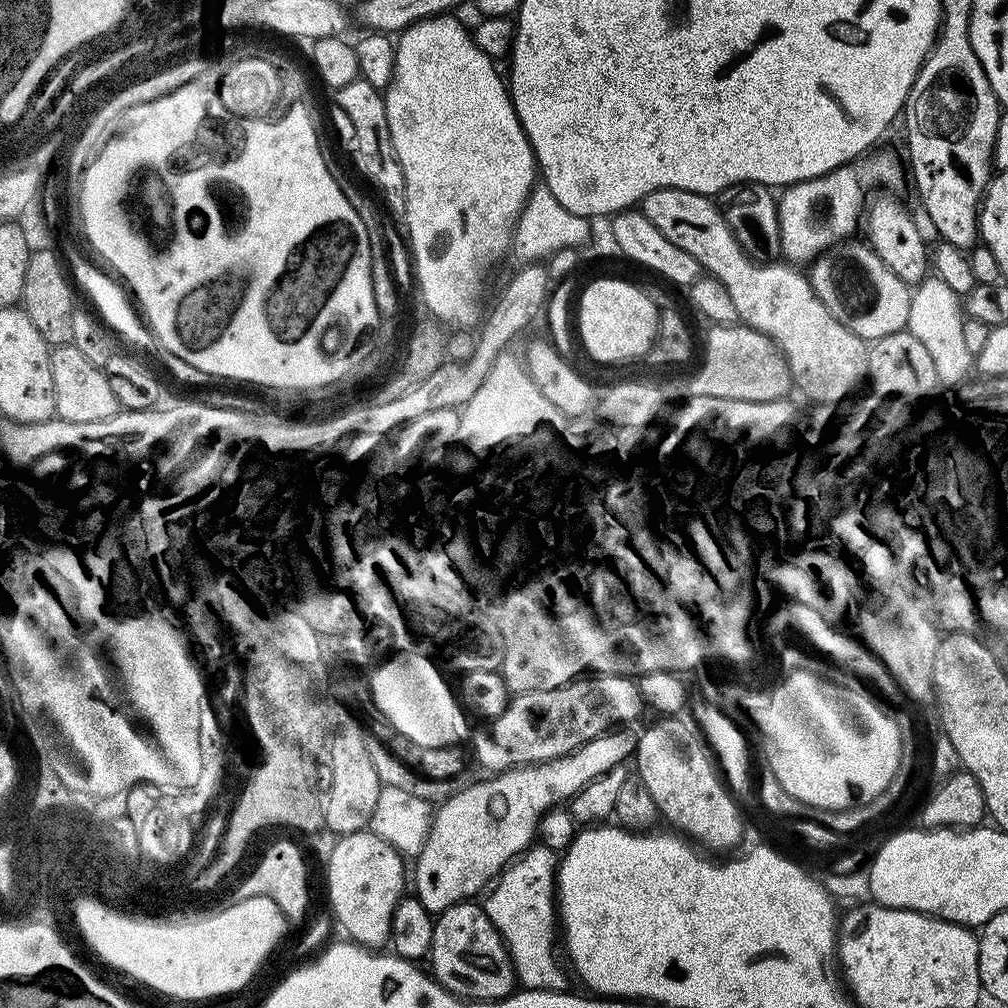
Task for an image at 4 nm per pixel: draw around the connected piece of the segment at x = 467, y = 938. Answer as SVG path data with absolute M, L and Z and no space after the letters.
M461 902L439 913L434 920L431 975L451 996L462 1000L491 1002L511 996L518 981L500 932L476 902Z

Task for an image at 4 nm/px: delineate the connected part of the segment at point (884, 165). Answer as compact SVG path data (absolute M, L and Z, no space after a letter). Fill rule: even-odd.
M875 152L865 155L859 162L844 164L827 172L825 176L803 180L783 189L784 197L781 195L778 200L780 250L789 261L811 262L841 242L855 237L852 235L856 228L858 232L866 208L866 195L860 184L900 184L904 178L906 180L905 169L900 169L898 157L888 152Z

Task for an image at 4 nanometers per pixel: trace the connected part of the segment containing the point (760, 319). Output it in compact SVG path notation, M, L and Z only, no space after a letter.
M663 188L654 190L642 201L642 211L670 242L686 250L687 254L692 254L707 275L715 276L718 282L722 282L722 286L726 286L726 291L734 302L736 315L743 323L776 342L776 347L786 358L788 369L792 372L793 385L797 389L801 388L809 396L809 401L837 405L842 400L855 397L863 389L860 387L865 387L869 345L858 338L858 334L846 330L846 326L842 326L842 322L838 322L838 318L834 318L830 310L826 310L826 306L822 306L822 302L814 294L811 279L796 269L799 267L788 262L757 262L747 256L742 246L738 246L730 226L726 226L724 214L715 199L694 194L690 190Z

